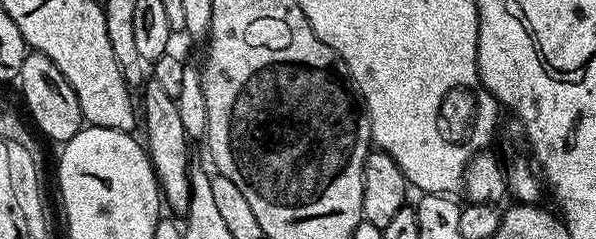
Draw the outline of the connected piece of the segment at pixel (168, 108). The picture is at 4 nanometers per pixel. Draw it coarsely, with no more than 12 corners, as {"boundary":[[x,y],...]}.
{"boundary":[[147,79],[144,147],[167,209],[190,205],[178,101]]}

